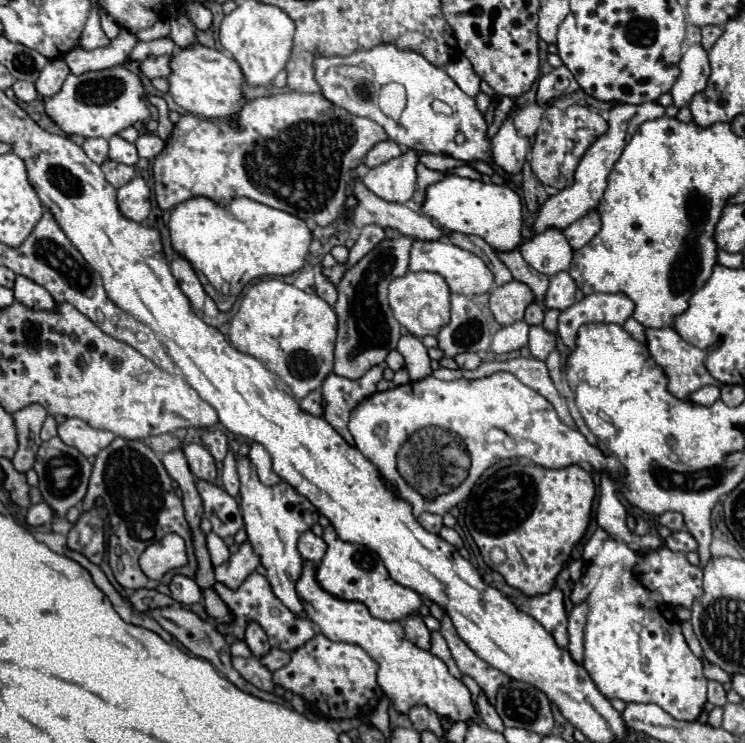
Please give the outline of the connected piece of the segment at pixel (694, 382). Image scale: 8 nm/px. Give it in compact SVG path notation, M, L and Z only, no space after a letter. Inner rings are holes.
M649 328L649 330L645 330L645 334L647 334L647 348L649 348L653 360L663 368L663 374L667 376L667 388L675 398L685 398L709 384L721 386L717 380L711 378L711 374L705 368L707 354L701 348L687 344L673 328L659 328L659 330Z

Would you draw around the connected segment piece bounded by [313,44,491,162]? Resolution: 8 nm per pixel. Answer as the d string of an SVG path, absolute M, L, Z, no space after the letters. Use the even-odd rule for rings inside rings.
M381 44L373 50L359 50L351 56L323 58L315 56L315 78L323 90L323 96L333 104L345 108L347 112L363 118L371 118L385 128L387 136L403 148L427 152L427 154L445 154L463 162L489 162L491 160L491 142L487 138L487 122L479 112L475 100L467 96L445 70L435 68L417 52L397 50L393 44ZM387 82L401 82L406 90L406 107L395 122L385 116L379 108L379 88ZM431 100L443 100L453 108L451 116L437 114L431 108ZM457 134L465 136L465 142L457 144Z

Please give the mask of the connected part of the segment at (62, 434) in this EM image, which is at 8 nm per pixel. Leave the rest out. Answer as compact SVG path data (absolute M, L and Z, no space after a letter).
M67 418L59 426L59 438L67 446L77 448L83 456L89 458L89 456L95 456L97 452L101 452L103 448L107 448L107 444L111 444L111 440L115 440L115 434L107 432L107 430L95 430L79 418Z

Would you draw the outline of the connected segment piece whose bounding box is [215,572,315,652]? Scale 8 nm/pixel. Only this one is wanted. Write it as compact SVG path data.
M253 572L247 576L247 580L237 588L237 590L229 590L225 588L223 584L215 584L215 590L219 592L219 596L223 598L223 602L229 606L229 610L235 614L235 622L227 626L227 632L241 638L241 634L245 632L245 626L247 626L247 620L255 620L259 622L259 626L265 630L267 638L269 638L269 644L273 648L279 648L279 650L285 650L285 652L291 652L299 646L303 646L311 636L315 636L313 632L313 622L309 618L297 618L293 612L289 612L271 592L271 586L267 582L265 576Z

